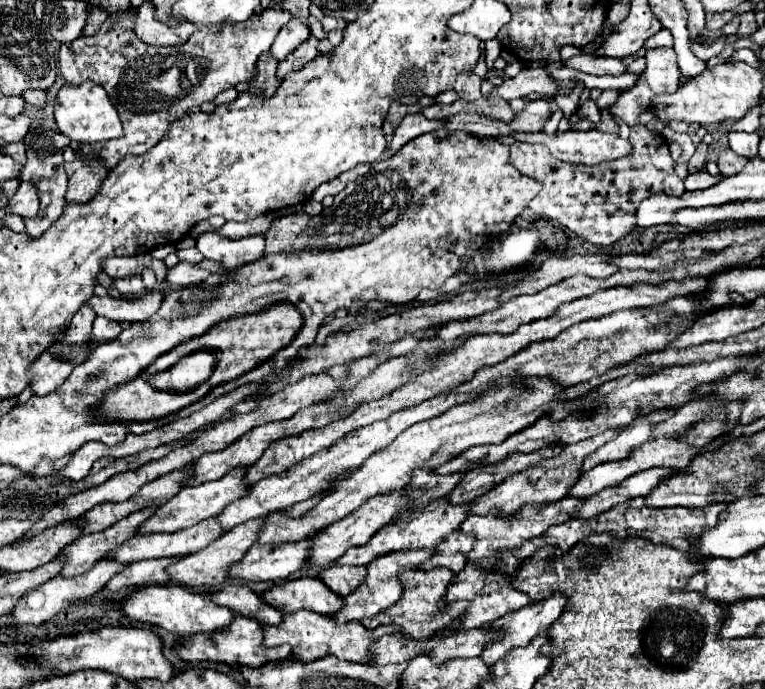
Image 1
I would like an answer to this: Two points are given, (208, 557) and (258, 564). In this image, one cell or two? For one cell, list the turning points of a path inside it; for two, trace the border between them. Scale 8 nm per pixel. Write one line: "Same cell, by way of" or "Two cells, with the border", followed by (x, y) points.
Two cells, with the border (229, 580), (229, 564), (235, 563), (237, 562), (237, 560), (242, 560), (245, 557), (245, 554), (247, 554), (247, 552), (253, 546), (256, 545)

